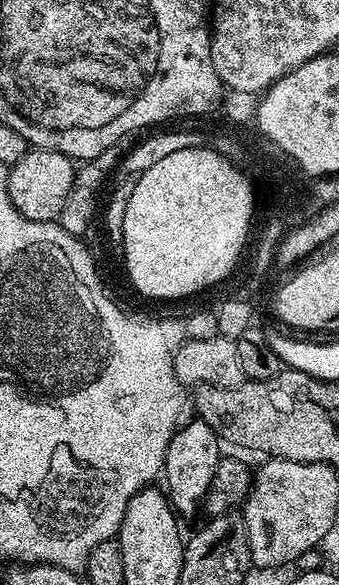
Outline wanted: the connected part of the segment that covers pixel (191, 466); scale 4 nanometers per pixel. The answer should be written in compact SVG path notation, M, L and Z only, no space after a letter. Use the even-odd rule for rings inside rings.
M200 420L193 421L187 426L186 423L179 425L174 431L161 472L161 477L166 478L164 493L170 499L175 515L182 520L192 517L197 510L203 509L206 493L212 484L212 476L216 476L216 468L220 461L218 435L212 432L212 428L208 428L208 424Z

